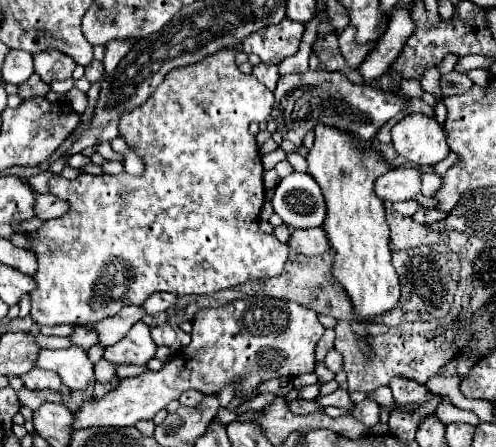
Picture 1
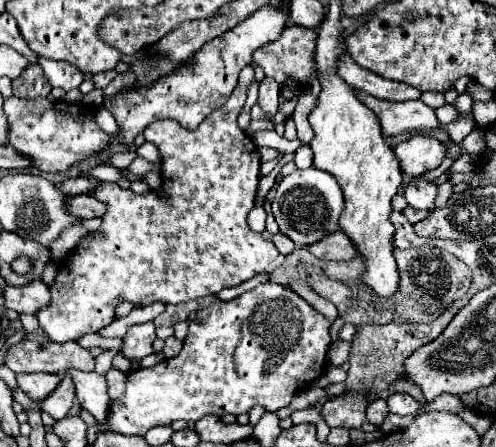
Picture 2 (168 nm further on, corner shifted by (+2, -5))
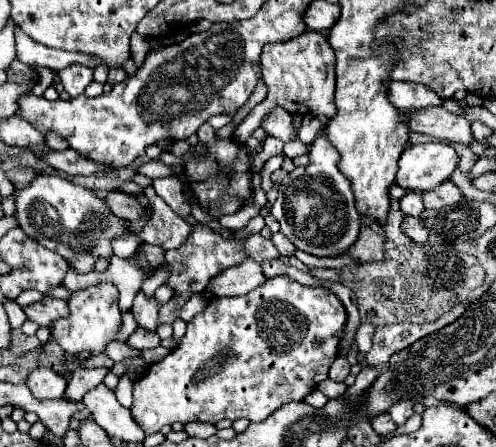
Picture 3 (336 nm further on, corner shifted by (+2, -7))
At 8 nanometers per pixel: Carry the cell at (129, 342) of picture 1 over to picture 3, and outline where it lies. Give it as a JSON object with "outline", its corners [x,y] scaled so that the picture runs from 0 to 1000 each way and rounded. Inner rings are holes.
{"outline":[[[276,651],[264,696],[268,696],[280,732],[292,732],[300,740],[317,736],[317,696],[321,696],[321,687],[317,687],[317,678],[308,678],[308,664],[292,660],[288,651]]]}

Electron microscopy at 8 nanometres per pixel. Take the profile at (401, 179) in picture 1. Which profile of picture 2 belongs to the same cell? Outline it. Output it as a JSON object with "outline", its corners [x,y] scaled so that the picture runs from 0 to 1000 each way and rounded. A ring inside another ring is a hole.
{"outline":[[[821,405],[808,423],[808,436],[837,468],[873,468],[881,418],[865,405]]]}

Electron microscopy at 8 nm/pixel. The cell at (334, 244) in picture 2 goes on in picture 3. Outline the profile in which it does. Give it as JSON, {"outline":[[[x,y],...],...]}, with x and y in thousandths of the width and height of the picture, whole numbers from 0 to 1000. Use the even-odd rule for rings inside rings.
{"outline":[[[732,503],[728,521],[724,521],[724,535],[700,562],[700,570],[712,575],[712,579],[724,579],[728,588],[776,579],[776,530],[772,530],[772,521]]]}

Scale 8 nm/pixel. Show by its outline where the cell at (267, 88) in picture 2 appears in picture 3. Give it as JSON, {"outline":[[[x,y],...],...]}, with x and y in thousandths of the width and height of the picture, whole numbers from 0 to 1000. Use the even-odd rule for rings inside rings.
{"outline":[[[558,239],[554,248],[546,248],[546,257],[530,271],[526,280],[542,302],[567,311],[571,320],[583,320],[599,306],[595,298],[595,284],[591,284],[591,266],[579,248],[571,248],[567,239]]]}

